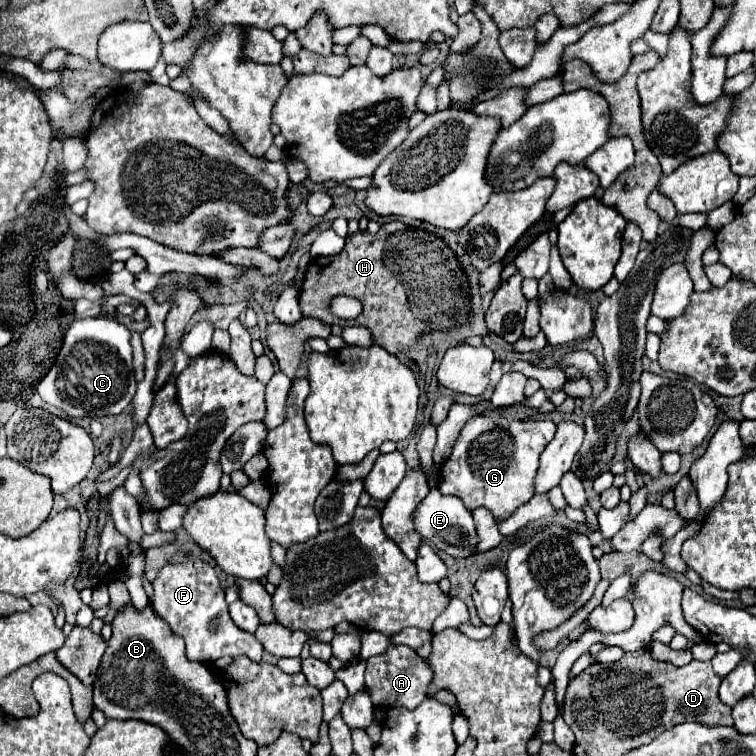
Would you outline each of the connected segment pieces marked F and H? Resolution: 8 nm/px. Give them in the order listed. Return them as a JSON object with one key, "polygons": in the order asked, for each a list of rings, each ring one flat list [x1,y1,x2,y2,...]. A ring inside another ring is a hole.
{"polygons":[[[203,560,165,564,153,580,153,596,149,600,151,608,169,624,171,632,185,640,189,660,199,660,203,664,223,656,249,656,255,662,261,660,263,646,255,640,253,634,243,632,229,618,225,594,211,564]],[[387,222,377,234,369,234,367,230,349,234,339,256,313,258,309,262,303,286,299,288,303,316,317,318,329,326,365,326,375,344,389,354,415,348,423,334,445,332,467,324,471,318,471,296,459,258,445,242,441,248,427,248,427,242,421,242,425,238,425,230,409,228,403,222],[337,294,357,298,363,304,363,312,355,320,331,316,327,300]]]}

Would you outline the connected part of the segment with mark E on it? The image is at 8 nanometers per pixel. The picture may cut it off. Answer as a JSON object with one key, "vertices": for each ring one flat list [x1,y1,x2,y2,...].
{"vertices":[[431,488,427,498,419,502,419,508,411,514,411,522,415,522,415,532,419,532,423,542,433,542,433,548,445,550,453,558,467,558,475,554,475,524,471,512,463,506,463,502,455,496,443,496,437,488]]}

